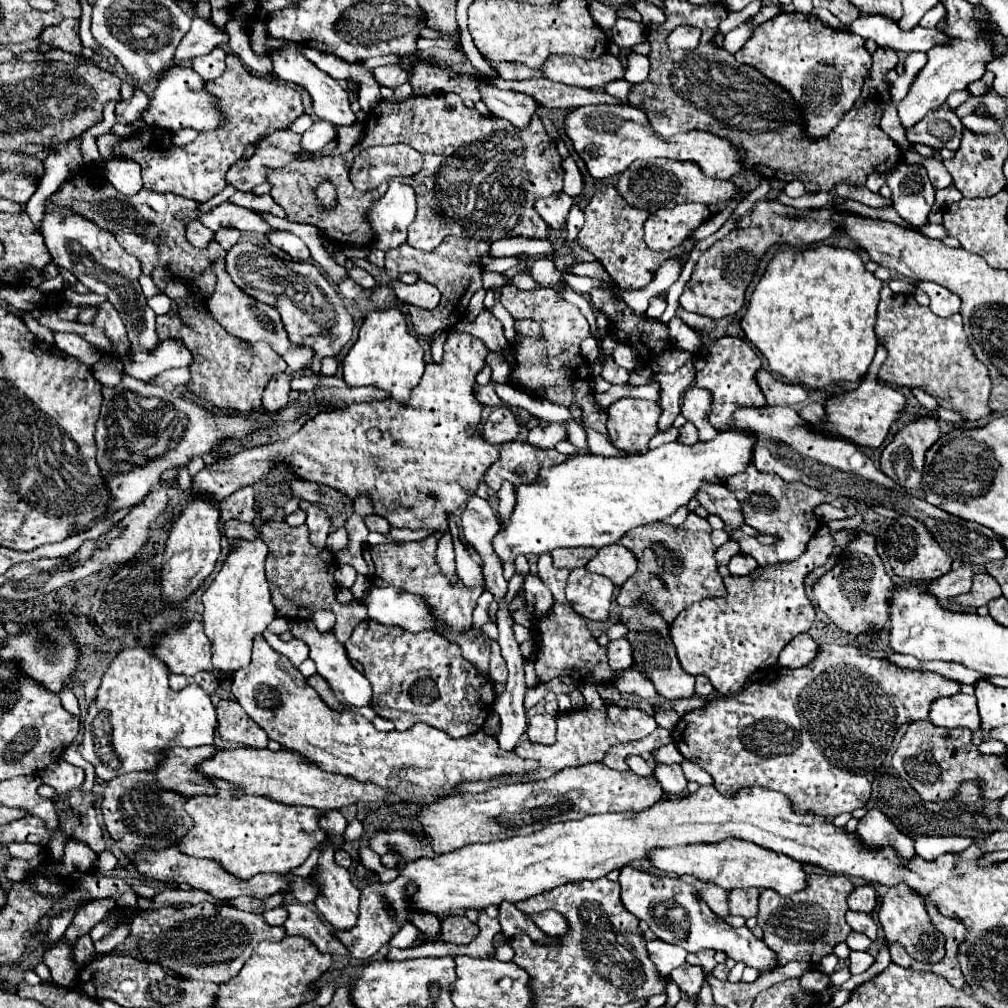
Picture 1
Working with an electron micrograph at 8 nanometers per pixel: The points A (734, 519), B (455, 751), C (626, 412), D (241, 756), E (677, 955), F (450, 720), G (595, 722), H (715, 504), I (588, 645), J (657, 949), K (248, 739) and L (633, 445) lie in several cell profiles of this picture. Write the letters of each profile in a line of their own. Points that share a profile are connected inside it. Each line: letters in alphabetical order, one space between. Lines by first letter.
A H
B
C L
D
E J
F
G
I
K

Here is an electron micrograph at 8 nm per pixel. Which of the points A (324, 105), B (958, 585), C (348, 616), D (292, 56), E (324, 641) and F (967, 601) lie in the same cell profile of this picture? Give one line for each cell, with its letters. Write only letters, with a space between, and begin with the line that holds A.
A D
B
C
E
F

